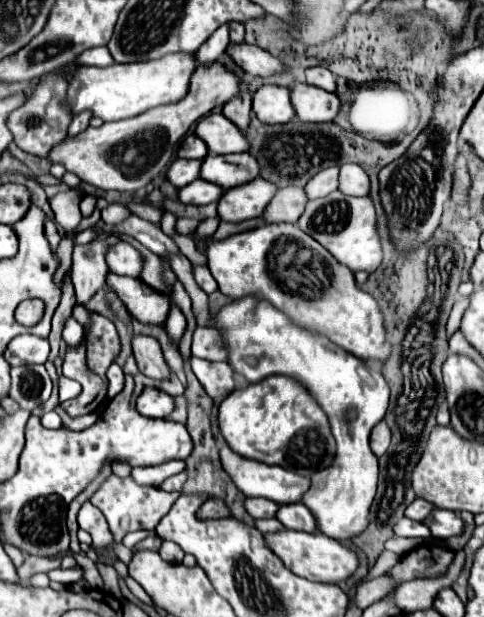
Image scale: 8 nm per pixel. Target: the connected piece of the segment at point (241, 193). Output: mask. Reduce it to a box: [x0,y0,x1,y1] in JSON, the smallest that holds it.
[217,177,277,223]

